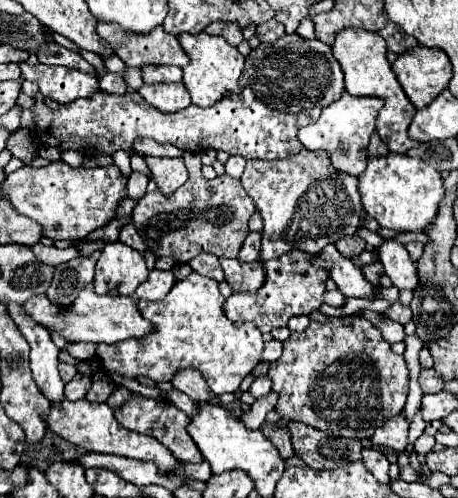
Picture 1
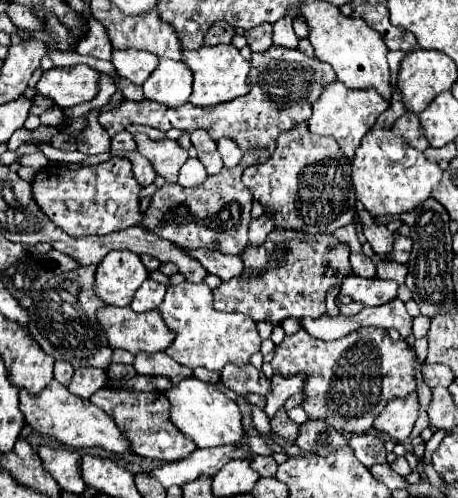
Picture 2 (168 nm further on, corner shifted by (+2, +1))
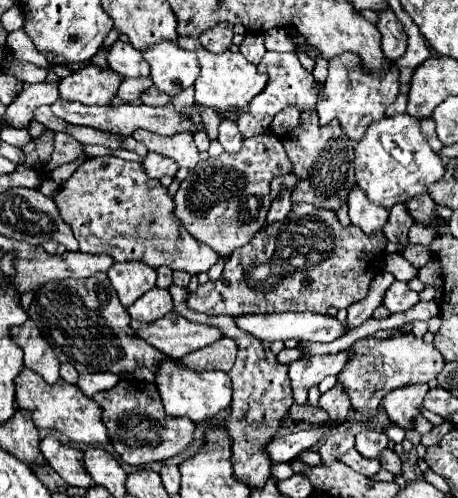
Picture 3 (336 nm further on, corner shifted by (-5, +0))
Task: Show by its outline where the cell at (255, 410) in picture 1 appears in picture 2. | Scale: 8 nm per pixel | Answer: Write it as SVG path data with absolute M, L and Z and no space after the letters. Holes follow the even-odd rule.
M279 372L273 374L271 382L273 382L273 390L267 398L267 406L265 406L265 414L267 416L273 416L289 396L297 394L303 390L305 386L305 380L307 380L307 374L293 374L293 376L287 376L283 378Z

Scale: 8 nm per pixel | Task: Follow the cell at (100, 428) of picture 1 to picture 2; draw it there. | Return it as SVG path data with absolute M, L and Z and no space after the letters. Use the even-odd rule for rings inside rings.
M51 380L43 392L29 394L27 390L21 390L19 394L19 410L25 416L25 422L35 428L41 434L47 434L61 444L73 446L73 448L103 448L107 452L125 454L129 452L129 442L125 442L125 436L119 432L115 422L107 418L105 412L101 412L97 406L93 406L89 400L77 398L67 390L67 386L59 384L57 380Z

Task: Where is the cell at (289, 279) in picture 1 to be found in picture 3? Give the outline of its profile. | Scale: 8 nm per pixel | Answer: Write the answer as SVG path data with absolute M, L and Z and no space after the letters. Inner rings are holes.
M298 203L292 207L292 211L288 213L288 217L284 221L278 221L262 231L256 233L256 237L252 239L252 243L240 247L240 251L234 251L228 259L226 259L226 265L224 265L224 273L218 281L208 281L208 283L202 283L198 285L198 289L194 293L188 295L188 307L194 309L194 311L200 311L200 313L206 313L206 315L230 315L230 317L240 317L240 315L250 315L250 313L282 313L282 311L314 311L314 313L326 313L330 307L336 307L336 309L344 309L344 307L350 307L352 303L356 301L362 301L368 293L368 285L370 281L380 273L380 259L382 259L382 251L384 251L384 245L386 245L386 237L382 233L372 233L372 235L366 235L364 231L360 231L358 227L342 227L338 223L338 217L336 213L332 211L326 211L326 209L316 209L308 203Z

